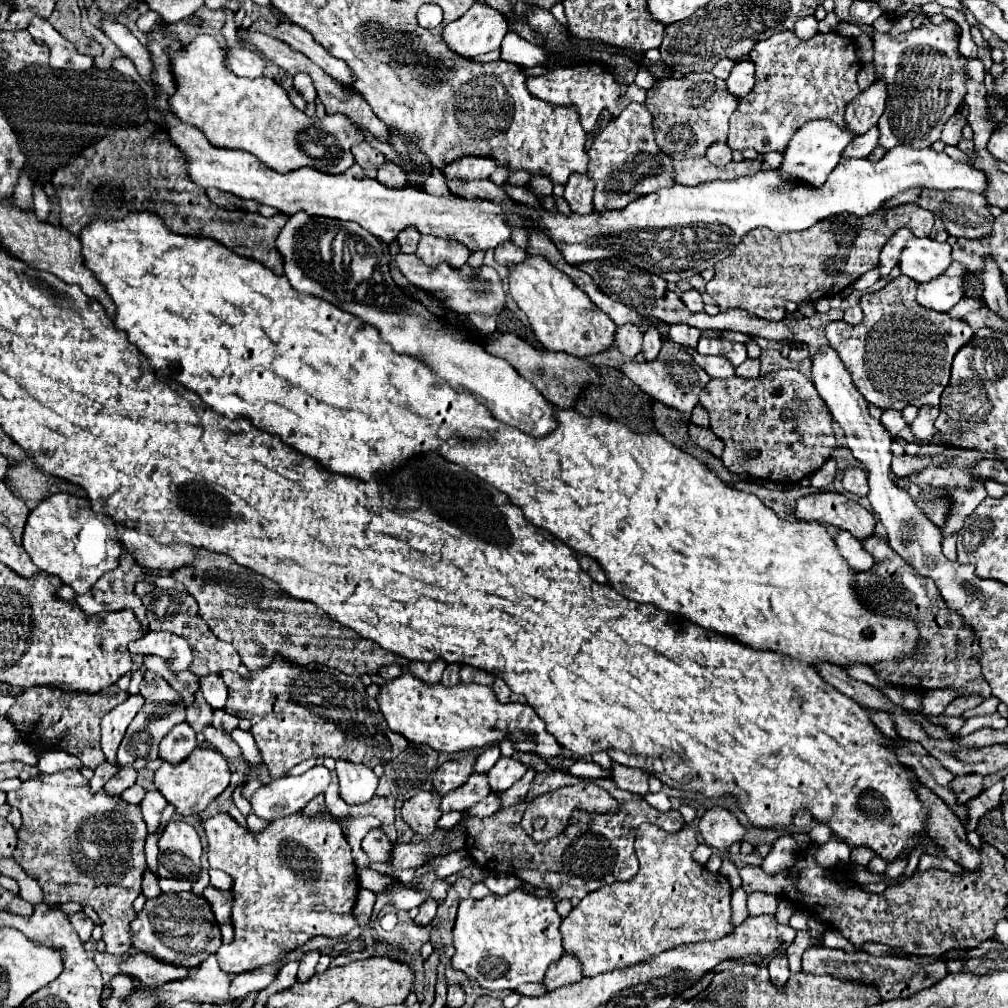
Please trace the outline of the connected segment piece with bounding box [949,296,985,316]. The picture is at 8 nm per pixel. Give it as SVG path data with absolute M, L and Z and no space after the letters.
M965 296L953 310L949 310L951 312L951 316L965 316L967 312L971 312L971 310L977 310L979 306L983 306L985 304L985 300L975 300L975 298L969 298L969 296Z

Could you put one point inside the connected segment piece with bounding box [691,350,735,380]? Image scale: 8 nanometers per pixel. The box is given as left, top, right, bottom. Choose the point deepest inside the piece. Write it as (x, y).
(716, 366)

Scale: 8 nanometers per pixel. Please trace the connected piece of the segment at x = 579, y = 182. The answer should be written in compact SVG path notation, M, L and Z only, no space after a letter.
M571 174L563 196L569 202L571 210L579 214L587 214L593 210L593 190L595 184L587 174Z

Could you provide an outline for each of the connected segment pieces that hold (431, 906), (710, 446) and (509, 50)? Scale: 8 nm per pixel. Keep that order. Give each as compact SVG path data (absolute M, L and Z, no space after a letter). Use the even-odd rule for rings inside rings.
M427 898L419 910L417 910L417 916L415 916L415 922L417 924L429 924L433 918L435 918L435 912L437 912L437 902L433 898Z
M689 424L689 436L695 444L705 448L707 452L711 452L715 456L721 456L723 442L715 436L715 432L711 428L701 428L701 426L695 426L695 424Z
M507 32L501 44L501 58L515 62L523 68L535 68L543 66L547 62L547 52L543 46L537 46L525 38L521 38L517 32Z

